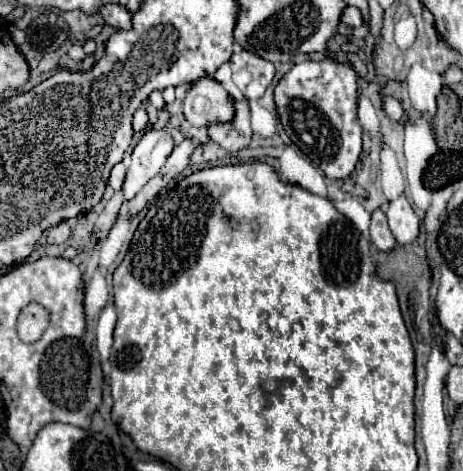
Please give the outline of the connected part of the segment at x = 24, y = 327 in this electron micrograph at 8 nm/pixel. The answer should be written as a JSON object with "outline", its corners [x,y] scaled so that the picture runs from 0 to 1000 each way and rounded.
{"outline":[[[63,643],[37,677],[41,720],[54,728],[71,728],[97,707],[102,690],[106,690],[106,665],[97,660],[97,652],[89,652],[84,643]]]}

